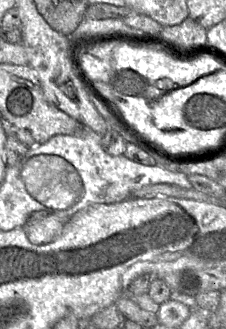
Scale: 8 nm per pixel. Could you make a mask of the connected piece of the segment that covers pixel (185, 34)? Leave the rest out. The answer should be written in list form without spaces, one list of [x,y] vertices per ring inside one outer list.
[[[187,17],[182,23],[163,27],[159,39],[179,52],[187,52],[207,42],[207,29]]]

